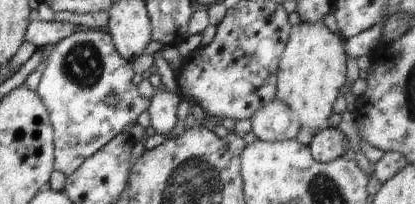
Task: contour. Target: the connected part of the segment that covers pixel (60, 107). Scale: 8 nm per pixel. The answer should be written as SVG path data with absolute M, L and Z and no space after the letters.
M82 28L53 46L36 92L49 112L53 128L54 171L60 171L66 176L74 174L87 158L108 144L118 133L122 133L128 124L134 125L136 119L148 110L151 100L138 92L133 81L136 74L132 63L120 56L106 29Z

